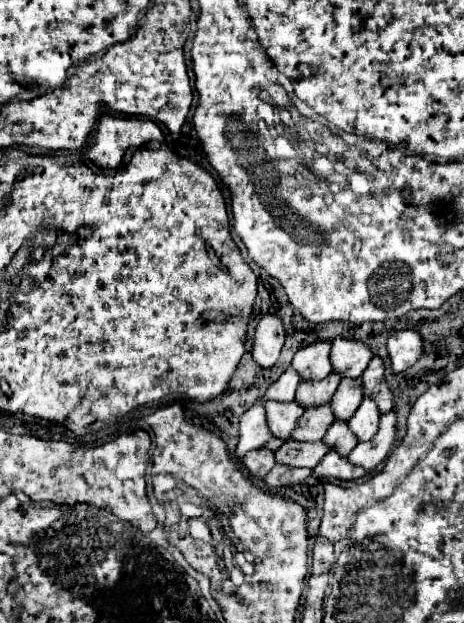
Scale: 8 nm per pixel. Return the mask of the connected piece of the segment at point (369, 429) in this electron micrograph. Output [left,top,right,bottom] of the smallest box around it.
[348,396,380,442]

